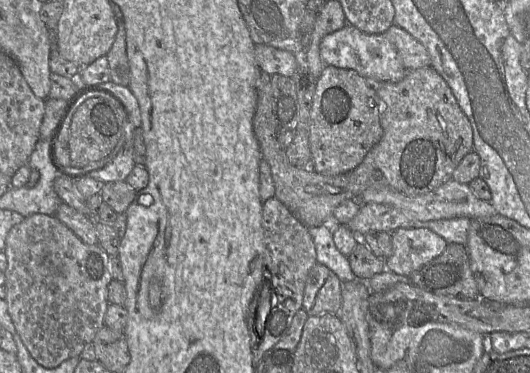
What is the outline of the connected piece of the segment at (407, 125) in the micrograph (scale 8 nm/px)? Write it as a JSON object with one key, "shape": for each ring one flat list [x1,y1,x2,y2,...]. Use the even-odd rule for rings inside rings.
{"shape":[[431,66,407,71,399,82,375,85,382,103,381,140,352,171,325,176,310,167,291,165,277,141,272,113,271,75,260,72,253,131,262,158,270,167,275,197,306,227,329,225,334,209,345,200,359,200,368,188,389,187,408,196,427,194,450,179,465,155,474,151,473,129,451,88]]}

